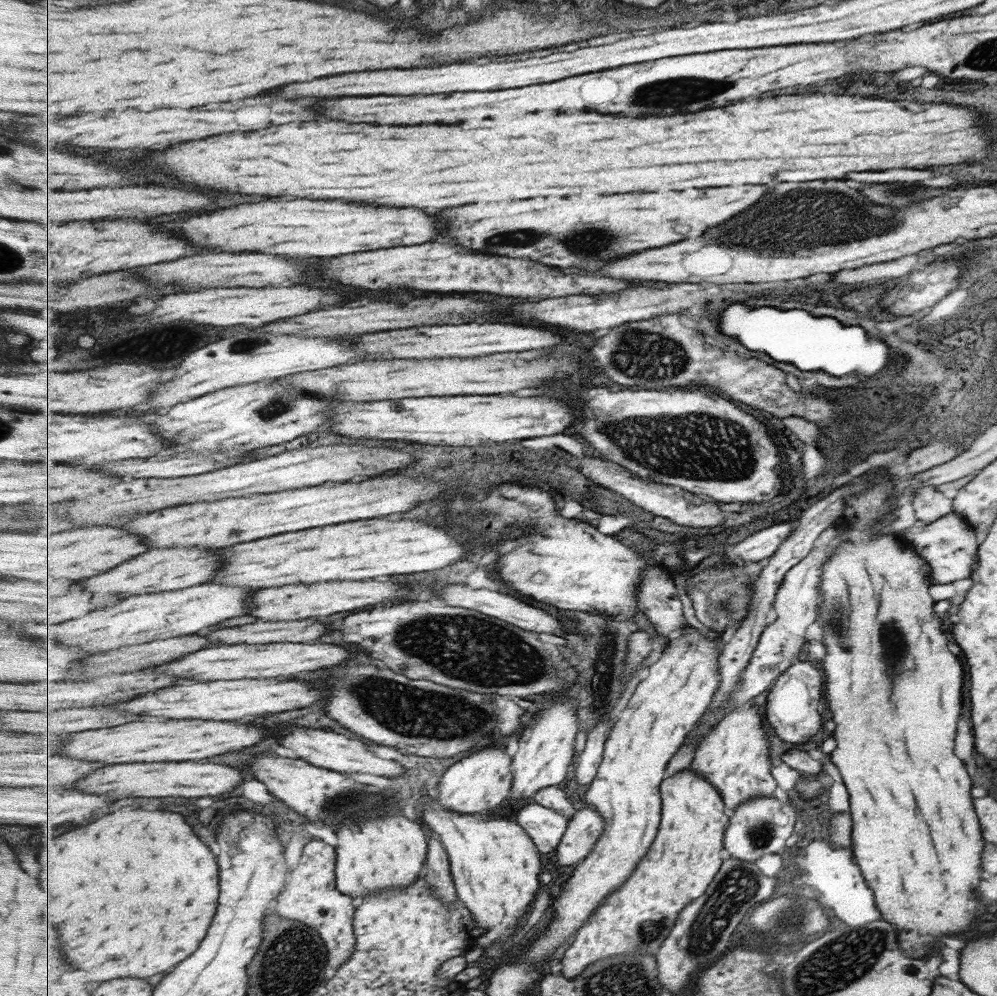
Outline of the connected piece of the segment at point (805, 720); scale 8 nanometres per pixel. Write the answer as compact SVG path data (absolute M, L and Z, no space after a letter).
M801 661L791 665L778 677L768 694L765 718L775 734L786 743L805 744L821 728L822 714L817 712L819 698L823 690L823 674L813 668L810 662Z

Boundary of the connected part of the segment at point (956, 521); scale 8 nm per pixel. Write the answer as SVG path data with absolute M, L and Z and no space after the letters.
M949 512L923 527L911 526L897 531L897 538L905 540L913 548L913 552L917 552L921 560L925 560L925 564L929 566L929 584L945 584L967 578L975 564L975 554L981 539L955 512Z

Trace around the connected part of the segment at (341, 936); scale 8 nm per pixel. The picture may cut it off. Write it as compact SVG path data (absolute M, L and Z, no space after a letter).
M319 839L307 842L301 864L293 870L289 884L285 884L285 892L279 896L277 912L287 920L298 920L309 924L311 928L317 928L329 948L328 965L337 971L345 962L349 962L357 950L353 919L356 918L358 902L337 888L336 862L335 847Z

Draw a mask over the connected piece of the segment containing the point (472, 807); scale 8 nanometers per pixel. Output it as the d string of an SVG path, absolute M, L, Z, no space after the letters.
M499 746L486 747L481 752L473 752L473 756L465 758L451 766L437 785L441 806L452 812L465 815L488 815L497 810L505 798L512 794L513 757L505 753Z

